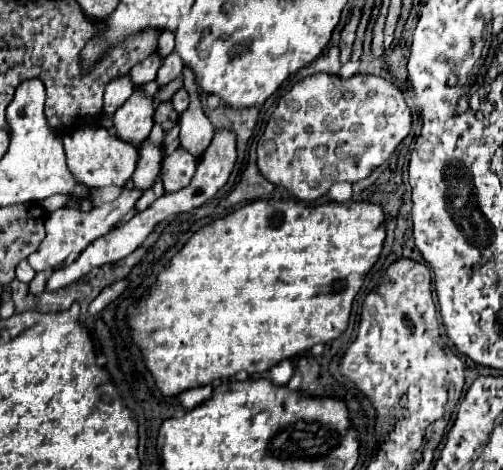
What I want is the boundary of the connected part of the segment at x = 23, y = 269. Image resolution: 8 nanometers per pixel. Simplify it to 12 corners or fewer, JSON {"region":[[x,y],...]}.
{"region":[[27,260],[17,266],[17,280],[29,284],[35,270]]}

